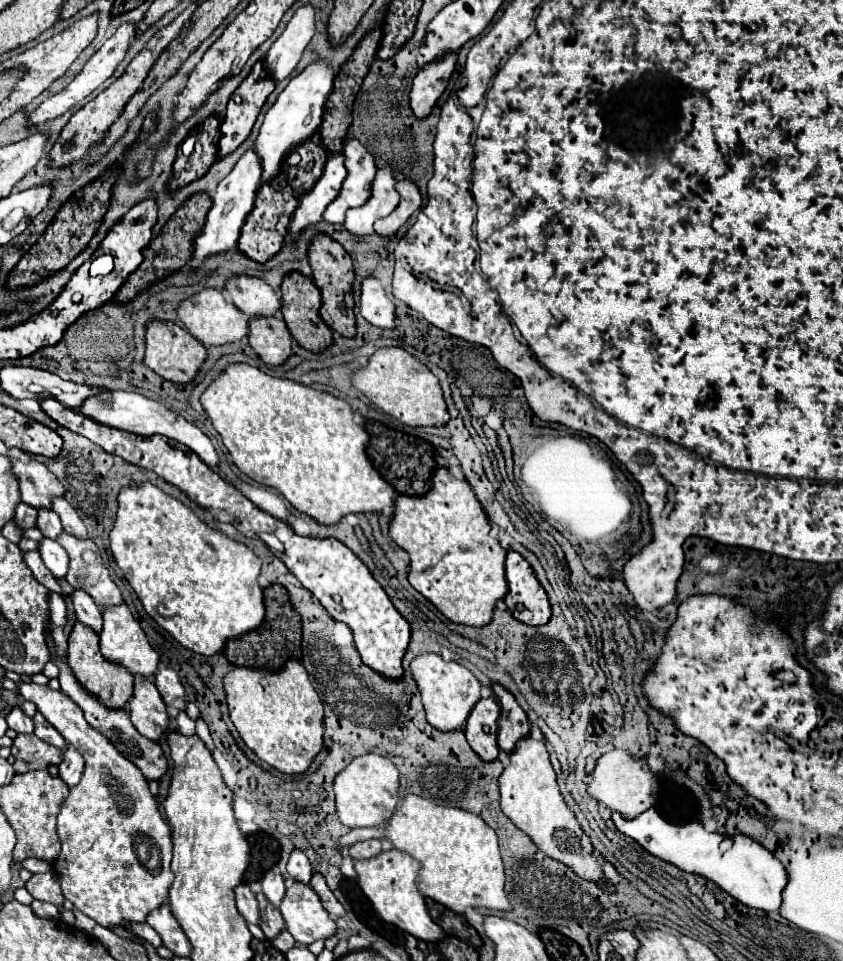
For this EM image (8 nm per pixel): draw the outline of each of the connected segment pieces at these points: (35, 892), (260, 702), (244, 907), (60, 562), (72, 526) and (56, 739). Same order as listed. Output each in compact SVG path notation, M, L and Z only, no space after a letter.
M48 872L48 874L34 874L26 882L26 888L36 900L52 902L56 906L62 906L62 902L64 902L64 896L60 892L60 884L58 884L58 880L56 880L56 876L52 872Z
M290 660L280 672L236 666L224 678L230 718L244 744L266 764L284 774L304 774L324 748L324 706L304 666Z
M248 884L236 886L234 892L236 892L236 906L238 906L238 912L242 914L242 918L250 924L258 924L260 922L260 910L258 910L256 894L250 890Z
M44 538L40 544L40 554L42 554L46 568L54 574L54 578L60 580L68 574L68 554L56 540Z
M54 498L54 512L60 516L62 526L68 534L76 536L76 538L88 538L86 534L86 526L80 520L80 516L76 514L76 510L68 504L66 498Z
M36 712L34 714L34 724L36 724L36 730L34 730L34 734L40 738L40 740L44 740L44 742L48 742L48 744L52 744L52 746L56 746L56 748L64 748L64 738L58 734L58 730L40 714L40 712Z

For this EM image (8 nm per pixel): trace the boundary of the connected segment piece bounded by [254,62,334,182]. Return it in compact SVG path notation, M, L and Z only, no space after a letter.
M314 62L302 74L292 78L290 84L280 92L274 106L266 112L264 124L262 124L256 144L254 144L254 150L262 164L262 182L270 182L282 168L286 156L292 150L296 150L296 146L300 146L300 142L306 142L308 138L312 138L312 134L318 132L322 114L324 114L324 104L326 104L332 88L334 88L332 68L326 62Z

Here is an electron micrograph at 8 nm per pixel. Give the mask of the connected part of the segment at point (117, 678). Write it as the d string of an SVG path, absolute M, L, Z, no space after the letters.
M82 622L74 624L74 630L68 638L68 666L72 666L72 674L92 696L96 696L104 706L112 709L125 709L133 694L134 677L130 676L122 666L106 662L100 654L98 636L94 630L84 626Z

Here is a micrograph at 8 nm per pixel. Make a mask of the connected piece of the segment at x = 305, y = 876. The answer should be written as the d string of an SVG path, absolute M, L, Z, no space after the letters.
M294 850L294 852L290 854L288 874L290 874L294 880L298 880L298 882L304 882L304 884L310 882L310 878L312 878L312 866L310 866L310 862L308 862L308 858L306 858L304 852Z

